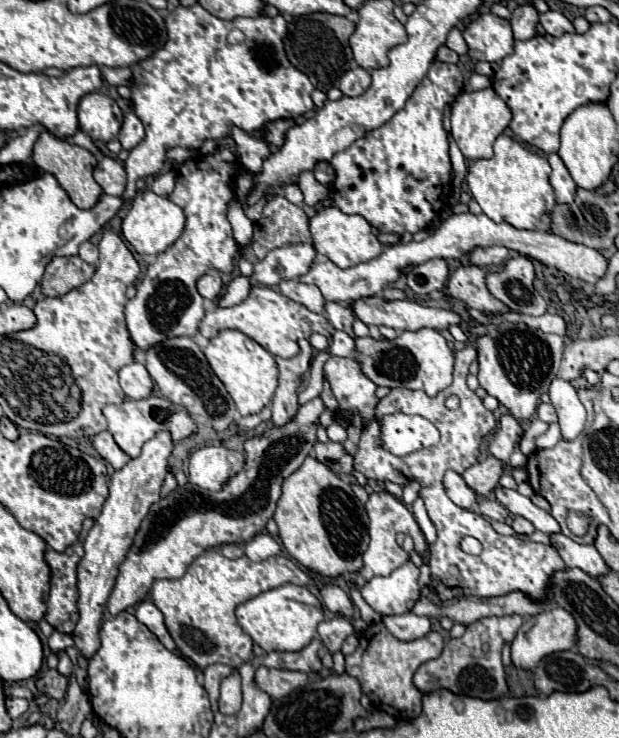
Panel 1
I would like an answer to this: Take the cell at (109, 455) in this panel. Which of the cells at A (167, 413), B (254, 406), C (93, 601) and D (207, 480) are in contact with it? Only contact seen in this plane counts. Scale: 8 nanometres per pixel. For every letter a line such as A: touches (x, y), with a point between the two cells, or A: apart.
A: touches (117, 444)
B: apart
C: touches (124, 464)
D: apart

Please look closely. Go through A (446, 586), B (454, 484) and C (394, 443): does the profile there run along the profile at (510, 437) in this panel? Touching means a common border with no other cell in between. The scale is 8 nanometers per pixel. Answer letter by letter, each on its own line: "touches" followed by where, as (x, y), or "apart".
A: touches (492, 430)
B: apart
C: apart

